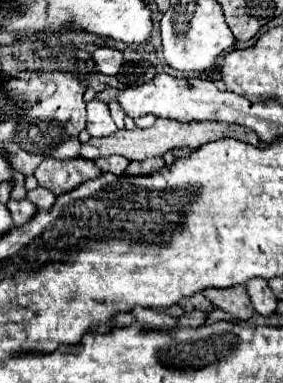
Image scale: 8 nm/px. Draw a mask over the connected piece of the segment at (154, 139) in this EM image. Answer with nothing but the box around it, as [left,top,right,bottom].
[81,119,229,161]

